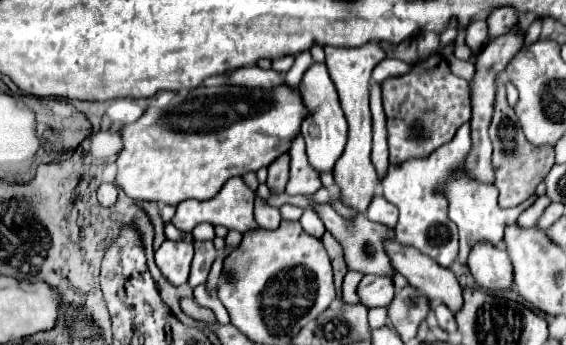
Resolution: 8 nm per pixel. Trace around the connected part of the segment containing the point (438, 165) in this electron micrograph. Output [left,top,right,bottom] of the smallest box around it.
[382,122,470,268]

